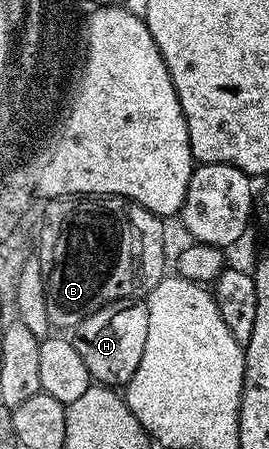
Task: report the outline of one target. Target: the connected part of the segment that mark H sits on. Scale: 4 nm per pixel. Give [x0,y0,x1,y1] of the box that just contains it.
[75,299,147,387]

